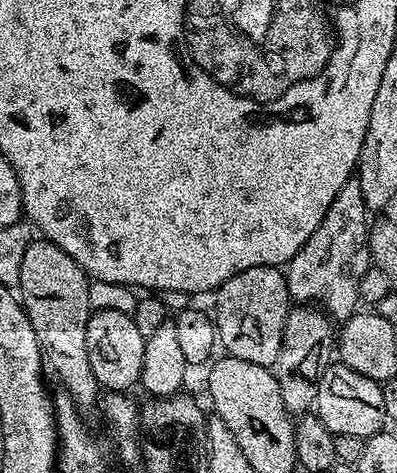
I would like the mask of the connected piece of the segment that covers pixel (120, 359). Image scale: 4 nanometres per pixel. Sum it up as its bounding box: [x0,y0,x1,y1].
[86,307,146,393]

